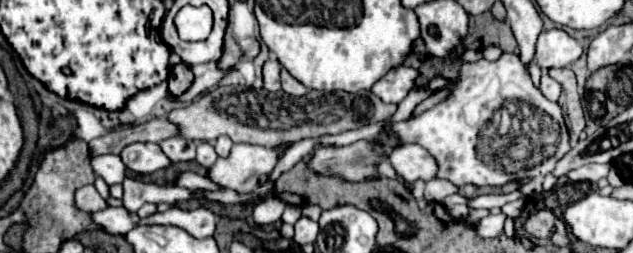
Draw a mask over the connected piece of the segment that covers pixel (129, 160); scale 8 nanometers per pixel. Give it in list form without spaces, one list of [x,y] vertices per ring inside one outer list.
[[[132,143],[122,151],[120,157],[128,169],[142,175],[170,167],[170,159],[156,143]]]

